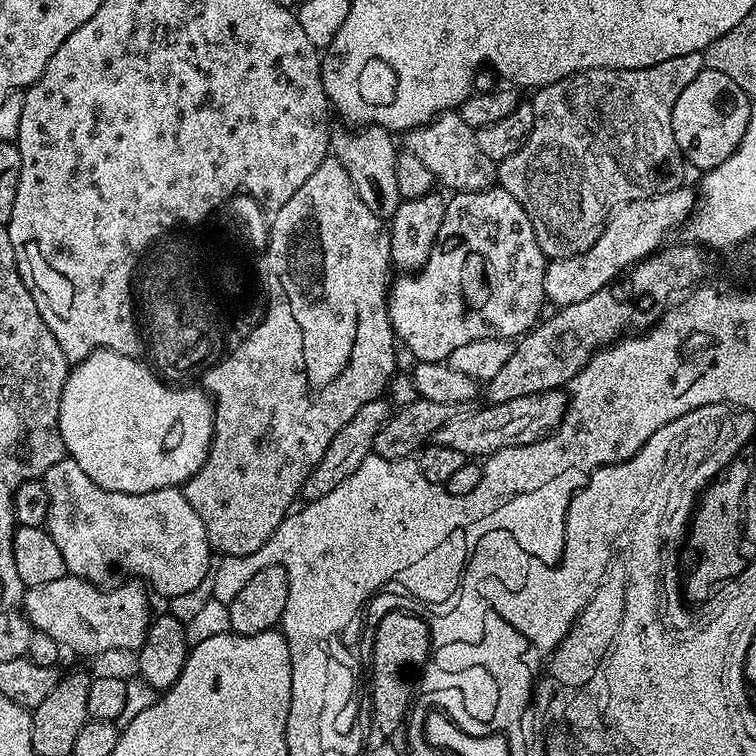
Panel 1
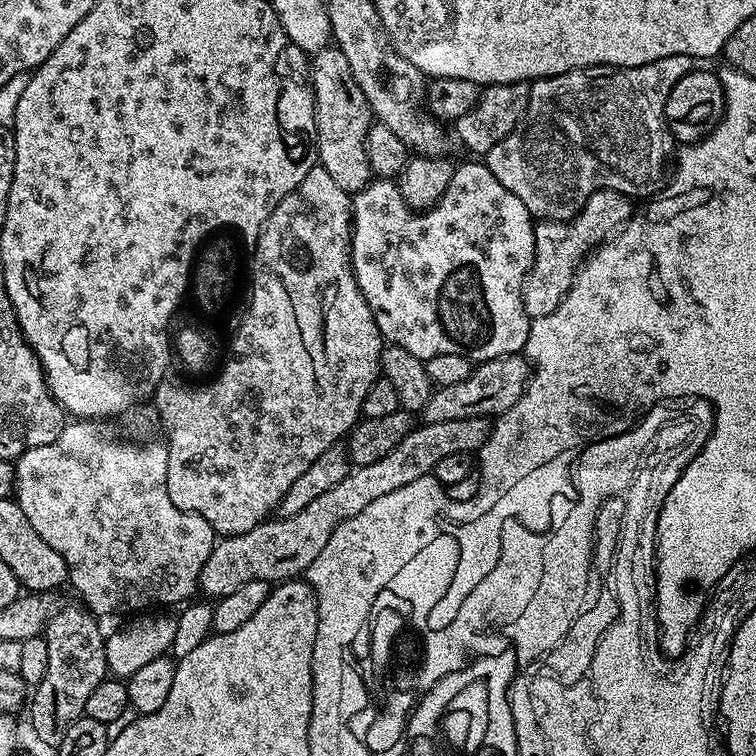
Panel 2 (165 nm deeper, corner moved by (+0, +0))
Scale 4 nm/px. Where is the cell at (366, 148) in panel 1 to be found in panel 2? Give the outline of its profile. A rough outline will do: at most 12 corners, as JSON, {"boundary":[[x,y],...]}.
{"boundary":[[311,53],[319,167],[349,194],[373,179],[373,126],[346,54]]}

